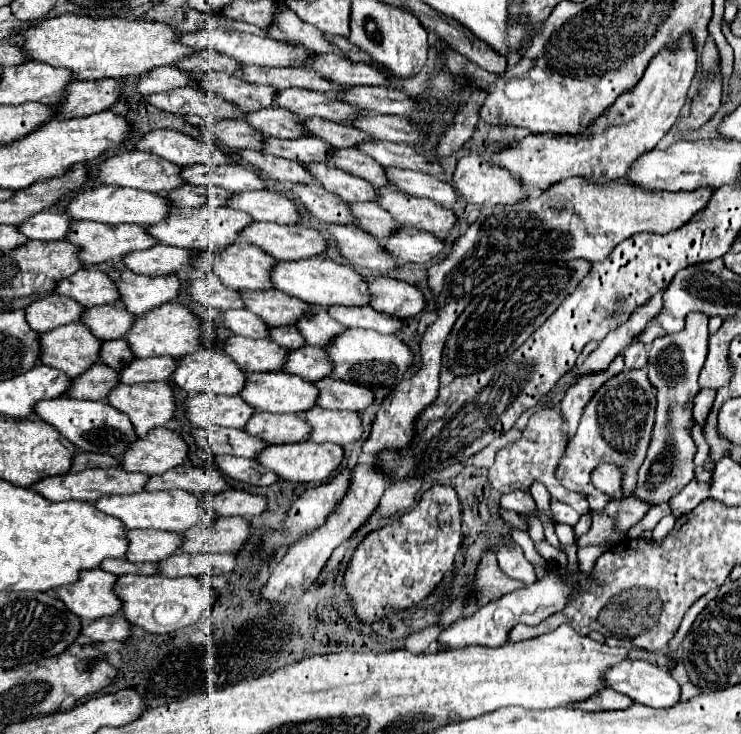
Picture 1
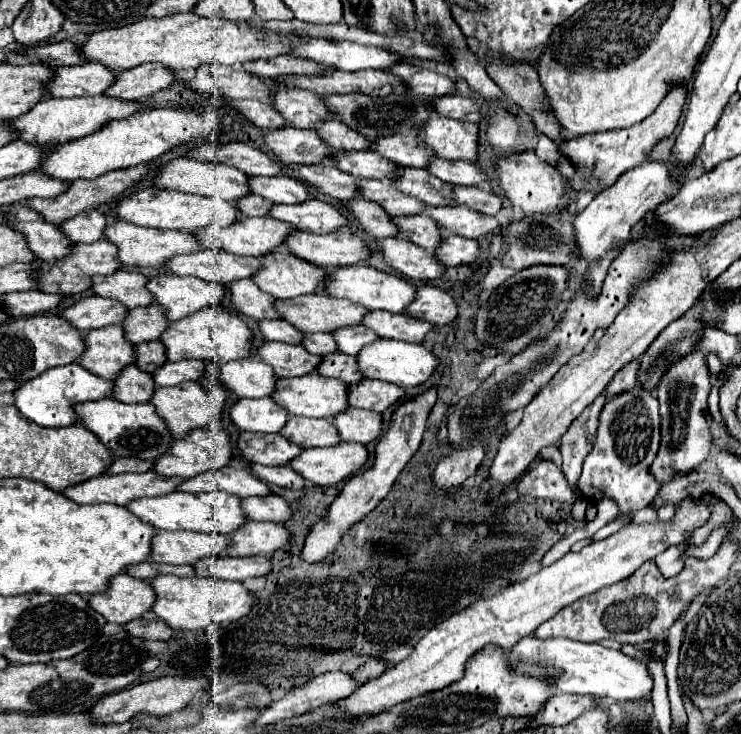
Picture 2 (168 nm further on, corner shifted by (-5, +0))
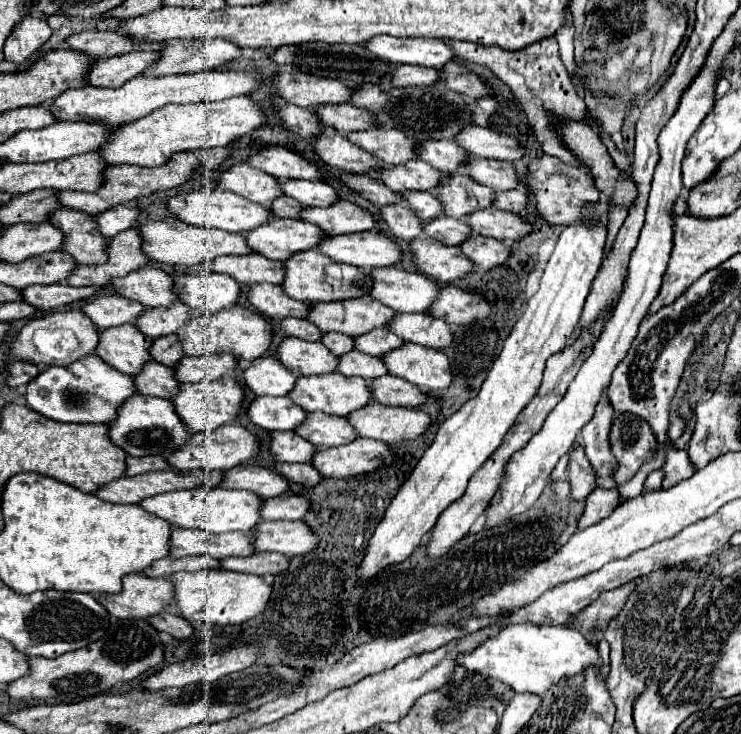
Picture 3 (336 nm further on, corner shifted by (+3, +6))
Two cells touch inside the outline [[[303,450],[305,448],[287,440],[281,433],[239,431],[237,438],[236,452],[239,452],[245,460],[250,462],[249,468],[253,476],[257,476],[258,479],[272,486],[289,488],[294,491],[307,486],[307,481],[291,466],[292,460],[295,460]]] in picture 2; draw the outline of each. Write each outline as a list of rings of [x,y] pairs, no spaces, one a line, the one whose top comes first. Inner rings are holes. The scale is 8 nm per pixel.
[[[239,431],[236,452],[251,463],[263,466],[291,465],[305,450],[284,438],[281,433]]]
[[[251,463],[249,466],[253,476],[279,488],[290,490],[301,490],[307,486],[307,481],[296,472],[291,465],[284,466],[263,466],[262,464]]]

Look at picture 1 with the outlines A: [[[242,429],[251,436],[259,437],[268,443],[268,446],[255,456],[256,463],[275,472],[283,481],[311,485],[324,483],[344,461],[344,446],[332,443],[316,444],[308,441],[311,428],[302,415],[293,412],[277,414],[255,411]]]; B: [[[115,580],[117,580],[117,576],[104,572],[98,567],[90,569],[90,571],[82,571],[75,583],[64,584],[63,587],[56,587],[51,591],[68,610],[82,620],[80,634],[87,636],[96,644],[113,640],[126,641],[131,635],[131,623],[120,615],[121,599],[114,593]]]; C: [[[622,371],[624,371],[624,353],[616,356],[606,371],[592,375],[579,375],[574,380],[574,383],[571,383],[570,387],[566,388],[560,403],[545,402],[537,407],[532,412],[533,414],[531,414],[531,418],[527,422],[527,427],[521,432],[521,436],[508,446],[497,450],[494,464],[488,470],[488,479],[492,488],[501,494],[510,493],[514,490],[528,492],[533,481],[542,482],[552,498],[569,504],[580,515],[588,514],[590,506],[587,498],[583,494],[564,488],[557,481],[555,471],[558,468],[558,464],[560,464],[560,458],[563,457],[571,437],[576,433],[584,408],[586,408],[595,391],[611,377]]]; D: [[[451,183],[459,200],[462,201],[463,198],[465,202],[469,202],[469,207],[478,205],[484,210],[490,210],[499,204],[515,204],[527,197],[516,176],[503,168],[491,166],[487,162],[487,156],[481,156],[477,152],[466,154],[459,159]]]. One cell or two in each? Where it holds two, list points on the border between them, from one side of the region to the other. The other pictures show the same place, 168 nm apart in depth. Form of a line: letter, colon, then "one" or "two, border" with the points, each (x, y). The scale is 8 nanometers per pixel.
A: two, border (307, 441), (271, 443), (268, 445)
B: two, border (119, 613), (103, 615), (89, 622), (82, 623)
C: two, border (560, 403), (559, 409), (565, 421), (562, 429), (570, 438)
D: one

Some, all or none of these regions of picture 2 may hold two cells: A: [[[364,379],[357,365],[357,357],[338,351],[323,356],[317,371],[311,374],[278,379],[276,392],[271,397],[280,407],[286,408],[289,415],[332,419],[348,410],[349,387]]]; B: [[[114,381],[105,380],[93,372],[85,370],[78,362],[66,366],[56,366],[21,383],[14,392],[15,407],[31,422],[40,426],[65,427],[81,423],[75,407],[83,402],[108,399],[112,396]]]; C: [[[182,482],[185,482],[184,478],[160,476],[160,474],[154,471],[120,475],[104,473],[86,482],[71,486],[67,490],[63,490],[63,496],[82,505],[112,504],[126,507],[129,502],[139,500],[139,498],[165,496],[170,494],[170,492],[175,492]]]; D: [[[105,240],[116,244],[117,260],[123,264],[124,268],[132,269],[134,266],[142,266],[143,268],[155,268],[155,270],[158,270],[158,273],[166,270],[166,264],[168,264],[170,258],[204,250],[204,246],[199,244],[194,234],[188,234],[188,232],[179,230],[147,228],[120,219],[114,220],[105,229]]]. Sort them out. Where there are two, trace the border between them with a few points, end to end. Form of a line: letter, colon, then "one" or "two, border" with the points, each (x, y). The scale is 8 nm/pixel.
A: two, border (316, 371), (326, 377), (341, 378), (350, 385)
B: one
C: one
D: one

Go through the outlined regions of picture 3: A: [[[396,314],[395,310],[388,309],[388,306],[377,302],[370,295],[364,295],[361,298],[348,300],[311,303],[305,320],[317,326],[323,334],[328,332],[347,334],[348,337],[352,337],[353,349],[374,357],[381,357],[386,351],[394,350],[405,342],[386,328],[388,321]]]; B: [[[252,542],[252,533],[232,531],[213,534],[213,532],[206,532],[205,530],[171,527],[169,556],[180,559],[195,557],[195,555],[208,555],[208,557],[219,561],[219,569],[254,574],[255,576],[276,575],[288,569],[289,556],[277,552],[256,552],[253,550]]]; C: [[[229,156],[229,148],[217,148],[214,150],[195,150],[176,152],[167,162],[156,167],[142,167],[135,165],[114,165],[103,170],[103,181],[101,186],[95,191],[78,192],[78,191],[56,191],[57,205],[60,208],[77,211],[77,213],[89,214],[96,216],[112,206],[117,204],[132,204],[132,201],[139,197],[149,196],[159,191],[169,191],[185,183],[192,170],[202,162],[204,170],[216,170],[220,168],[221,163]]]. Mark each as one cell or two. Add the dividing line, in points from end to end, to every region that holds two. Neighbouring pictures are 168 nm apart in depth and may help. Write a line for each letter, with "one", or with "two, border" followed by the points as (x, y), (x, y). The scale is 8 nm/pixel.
A: two, border (385, 328), (375, 327), (366, 333), (352, 337)
B: two, border (254, 550), (249, 555), (232, 555), (223, 557), (219, 561)
C: one

